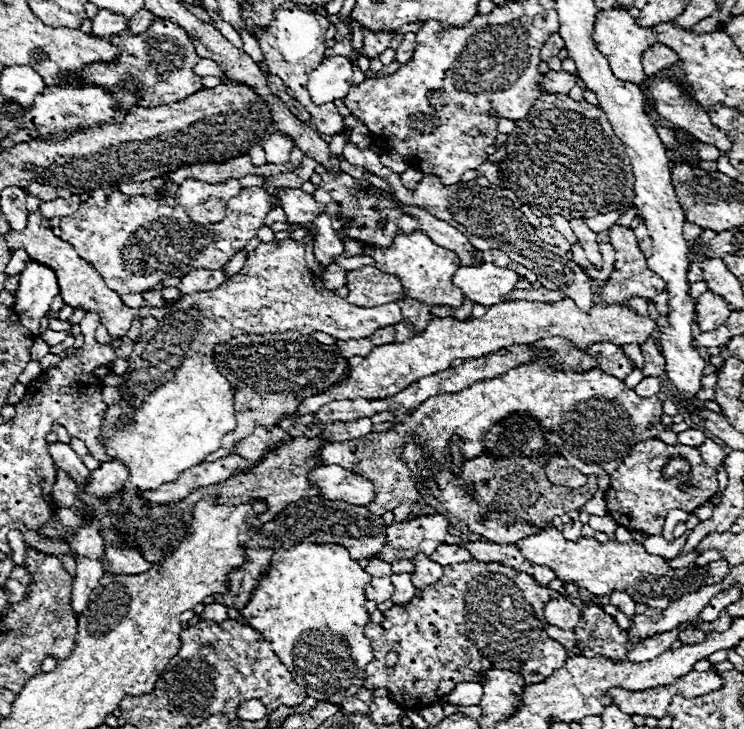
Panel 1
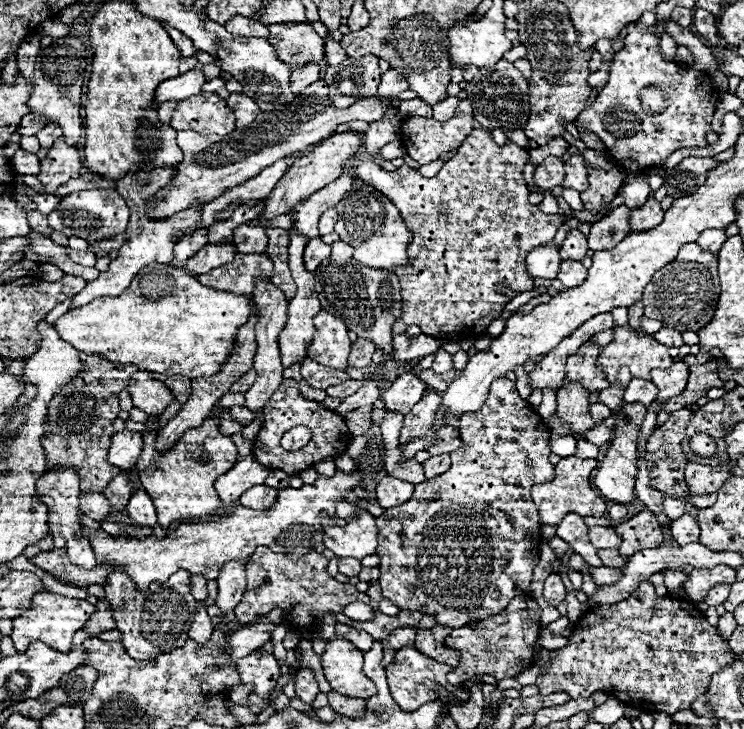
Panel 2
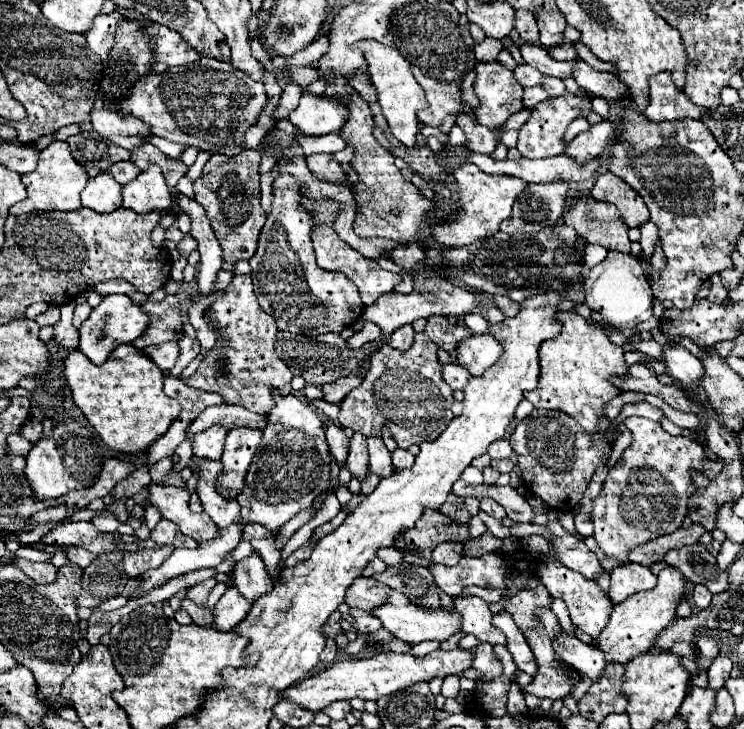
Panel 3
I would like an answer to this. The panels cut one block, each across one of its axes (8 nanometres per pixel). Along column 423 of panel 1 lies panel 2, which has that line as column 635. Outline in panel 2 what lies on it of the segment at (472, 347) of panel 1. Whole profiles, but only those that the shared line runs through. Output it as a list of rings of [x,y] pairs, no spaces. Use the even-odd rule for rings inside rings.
[[[616,326],[614,340],[598,356],[598,364],[610,384],[614,384],[622,366],[628,366],[634,378],[650,380],[650,370],[670,368],[672,362],[664,344],[658,344],[648,334],[640,336],[630,326]]]

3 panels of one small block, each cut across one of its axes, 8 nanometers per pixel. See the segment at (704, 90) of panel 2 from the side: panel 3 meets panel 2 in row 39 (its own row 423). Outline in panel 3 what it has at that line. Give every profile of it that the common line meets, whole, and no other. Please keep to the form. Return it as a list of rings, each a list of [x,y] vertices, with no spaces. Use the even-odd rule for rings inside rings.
[[[630,416],[624,420],[634,440],[624,450],[618,464],[608,472],[600,496],[594,500],[594,540],[598,548],[620,564],[628,562],[632,548],[646,544],[648,540],[670,534],[682,526],[686,516],[688,496],[694,492],[690,470],[698,468],[706,478],[714,478],[722,462],[708,460],[704,446],[684,436],[670,436],[658,422]]]

